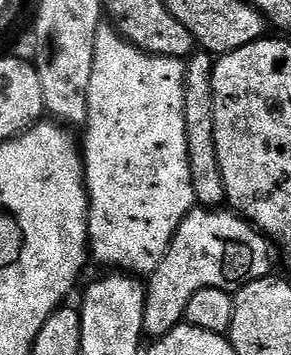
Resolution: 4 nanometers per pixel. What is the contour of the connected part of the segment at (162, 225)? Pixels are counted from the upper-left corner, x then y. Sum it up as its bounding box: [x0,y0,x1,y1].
[83,26,195,278]

